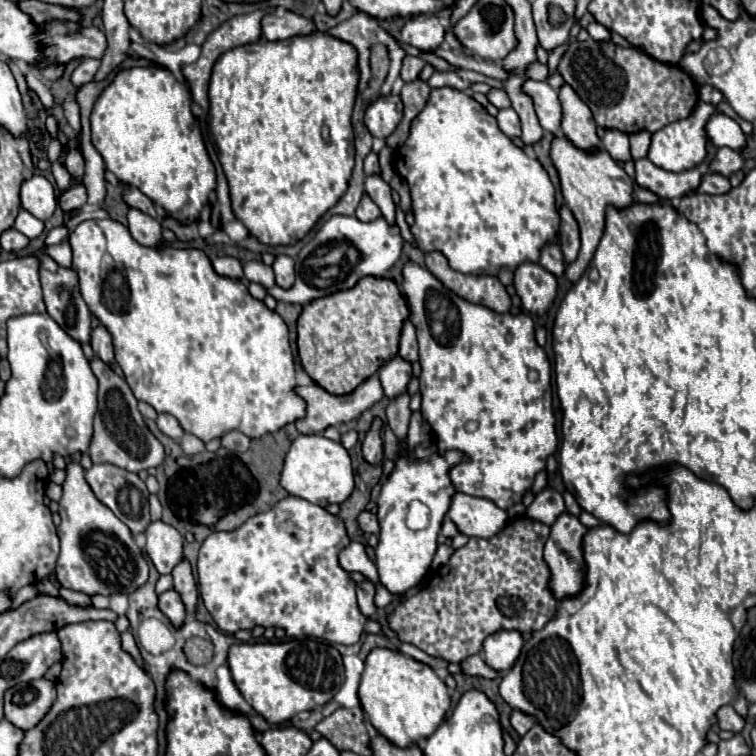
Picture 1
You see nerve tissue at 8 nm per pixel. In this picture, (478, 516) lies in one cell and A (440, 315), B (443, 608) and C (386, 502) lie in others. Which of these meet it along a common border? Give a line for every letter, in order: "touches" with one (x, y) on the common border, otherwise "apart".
A: touches (482, 497)
B: touches (490, 537)
C: touches (449, 504)

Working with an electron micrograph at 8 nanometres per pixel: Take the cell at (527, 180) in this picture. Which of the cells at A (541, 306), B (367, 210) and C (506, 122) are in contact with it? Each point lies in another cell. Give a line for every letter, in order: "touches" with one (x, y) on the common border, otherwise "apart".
A: touches (524, 263)
B: apart
C: touches (501, 129)

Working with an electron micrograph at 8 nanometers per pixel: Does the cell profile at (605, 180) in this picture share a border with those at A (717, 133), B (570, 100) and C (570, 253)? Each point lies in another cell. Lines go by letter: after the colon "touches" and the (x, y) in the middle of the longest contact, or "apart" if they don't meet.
A: apart
B: touches (578, 147)
C: touches (578, 230)

